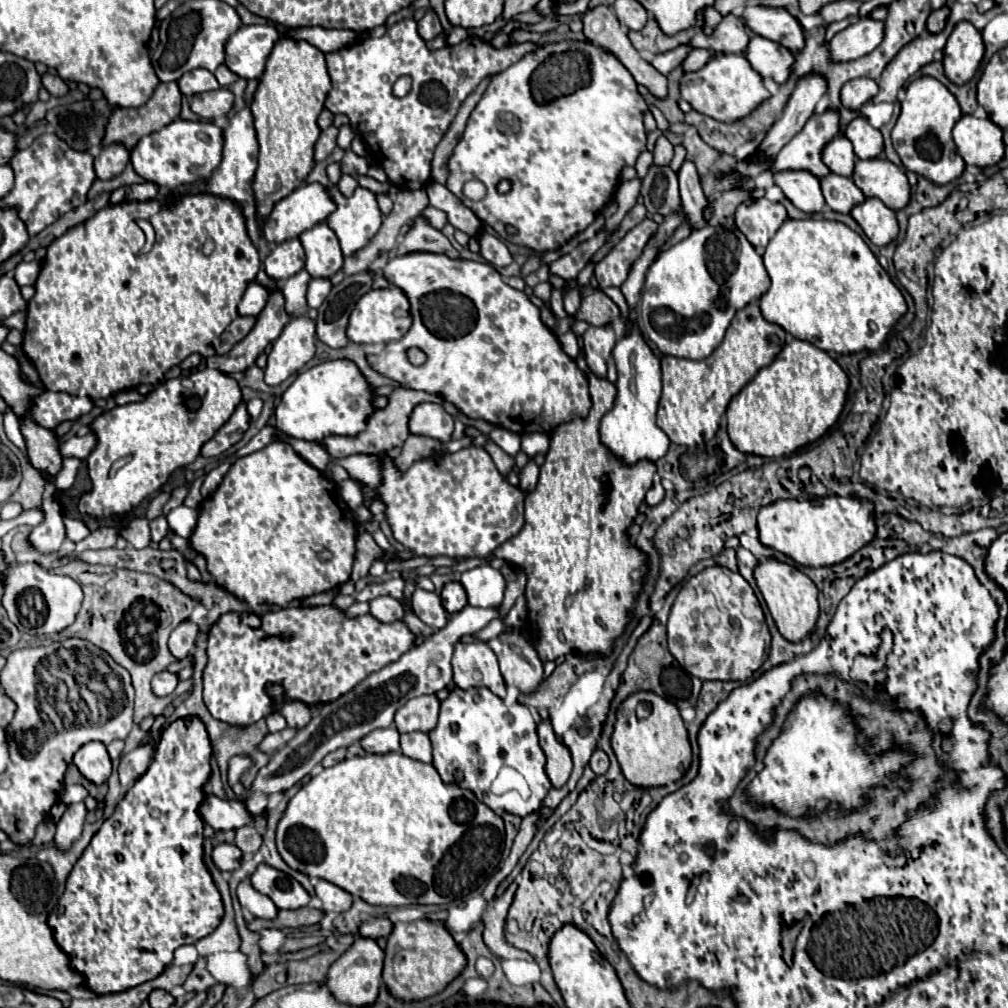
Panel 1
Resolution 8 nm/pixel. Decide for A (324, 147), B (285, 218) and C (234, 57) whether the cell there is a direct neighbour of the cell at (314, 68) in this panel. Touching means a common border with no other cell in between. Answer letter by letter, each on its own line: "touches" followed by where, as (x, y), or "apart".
A: touches (314, 146)
B: touches (280, 200)
C: touches (268, 56)

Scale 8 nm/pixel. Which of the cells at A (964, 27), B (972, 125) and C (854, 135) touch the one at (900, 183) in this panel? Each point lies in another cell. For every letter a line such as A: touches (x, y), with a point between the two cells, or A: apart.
A: apart
B: apart
C: touches (869, 158)

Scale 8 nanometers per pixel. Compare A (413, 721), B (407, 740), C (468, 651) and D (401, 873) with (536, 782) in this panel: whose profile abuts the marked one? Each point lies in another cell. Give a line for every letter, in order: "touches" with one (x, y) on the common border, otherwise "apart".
A: touches (438, 717)
B: touches (431, 748)
C: touches (478, 687)
D: touches (465, 789)

